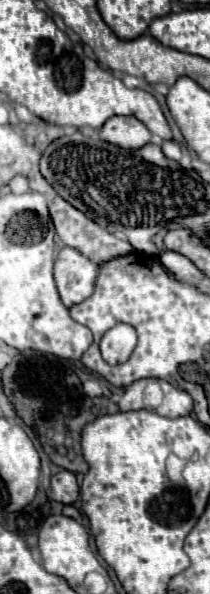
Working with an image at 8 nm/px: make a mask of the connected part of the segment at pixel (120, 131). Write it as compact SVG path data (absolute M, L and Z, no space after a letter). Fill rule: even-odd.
M112 116L104 124L100 138L126 150L138 150L150 144L152 134L142 122L134 120L134 116Z

